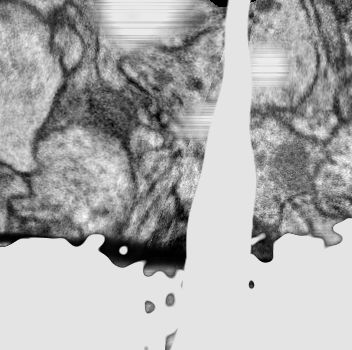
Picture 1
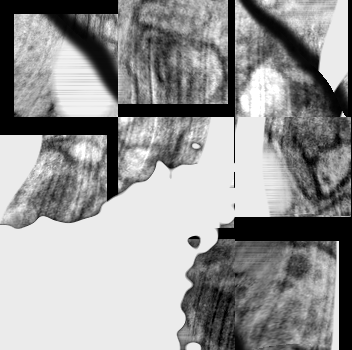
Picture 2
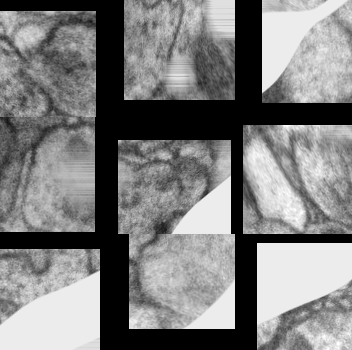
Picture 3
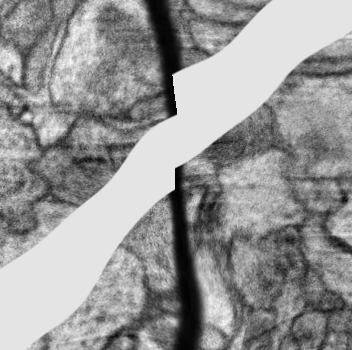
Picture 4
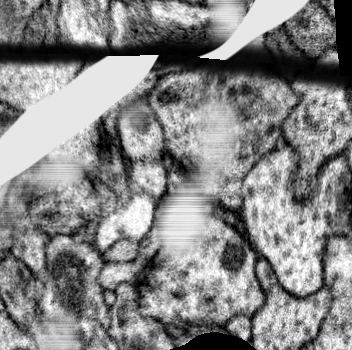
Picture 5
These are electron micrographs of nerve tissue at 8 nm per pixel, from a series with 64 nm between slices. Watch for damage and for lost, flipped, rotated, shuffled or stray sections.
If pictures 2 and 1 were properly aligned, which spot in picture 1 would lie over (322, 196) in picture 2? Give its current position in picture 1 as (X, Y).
(345, 62)

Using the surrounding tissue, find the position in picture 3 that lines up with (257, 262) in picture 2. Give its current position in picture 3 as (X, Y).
(140, 2)

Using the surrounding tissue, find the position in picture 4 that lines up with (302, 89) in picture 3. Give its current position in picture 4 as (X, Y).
(231, 213)

